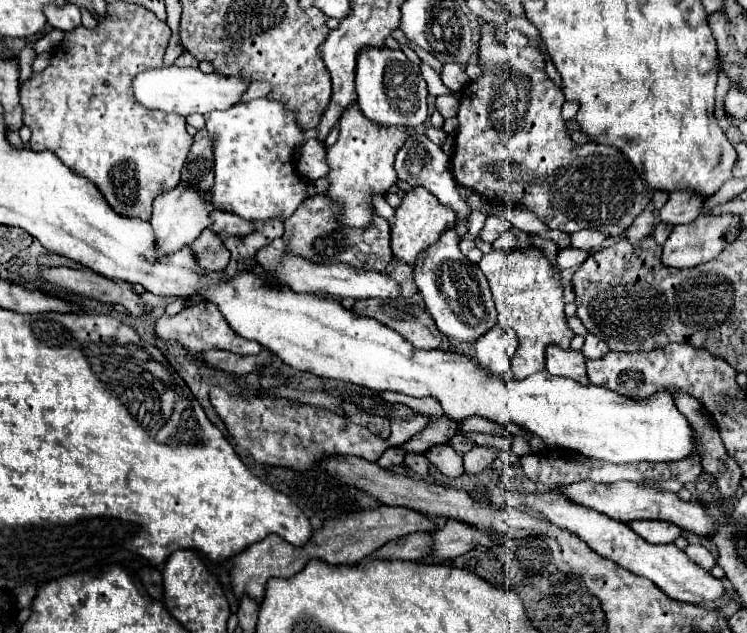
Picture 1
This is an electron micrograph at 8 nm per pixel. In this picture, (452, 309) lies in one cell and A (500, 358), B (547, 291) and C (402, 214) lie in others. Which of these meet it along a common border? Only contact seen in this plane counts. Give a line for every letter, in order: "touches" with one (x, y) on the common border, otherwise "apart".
A: touches (486, 333)
B: touches (490, 291)
C: touches (430, 245)

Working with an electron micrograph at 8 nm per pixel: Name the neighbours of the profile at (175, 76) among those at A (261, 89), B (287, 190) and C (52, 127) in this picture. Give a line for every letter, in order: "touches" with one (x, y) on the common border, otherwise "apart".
A: touches (243, 92)
B: touches (222, 109)
C: touches (145, 106)

